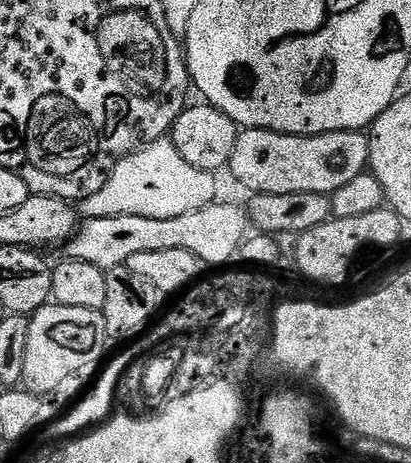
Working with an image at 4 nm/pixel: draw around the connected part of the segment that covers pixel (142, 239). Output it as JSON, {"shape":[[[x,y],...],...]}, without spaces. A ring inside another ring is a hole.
{"shape":[[[215,201],[181,217],[96,217],[85,220],[65,244],[67,259],[88,261],[108,272],[125,267],[128,257],[135,253],[153,253],[163,249],[188,249],[203,264],[211,263],[218,269],[237,256],[238,246],[247,238],[248,215],[234,203]]]}

